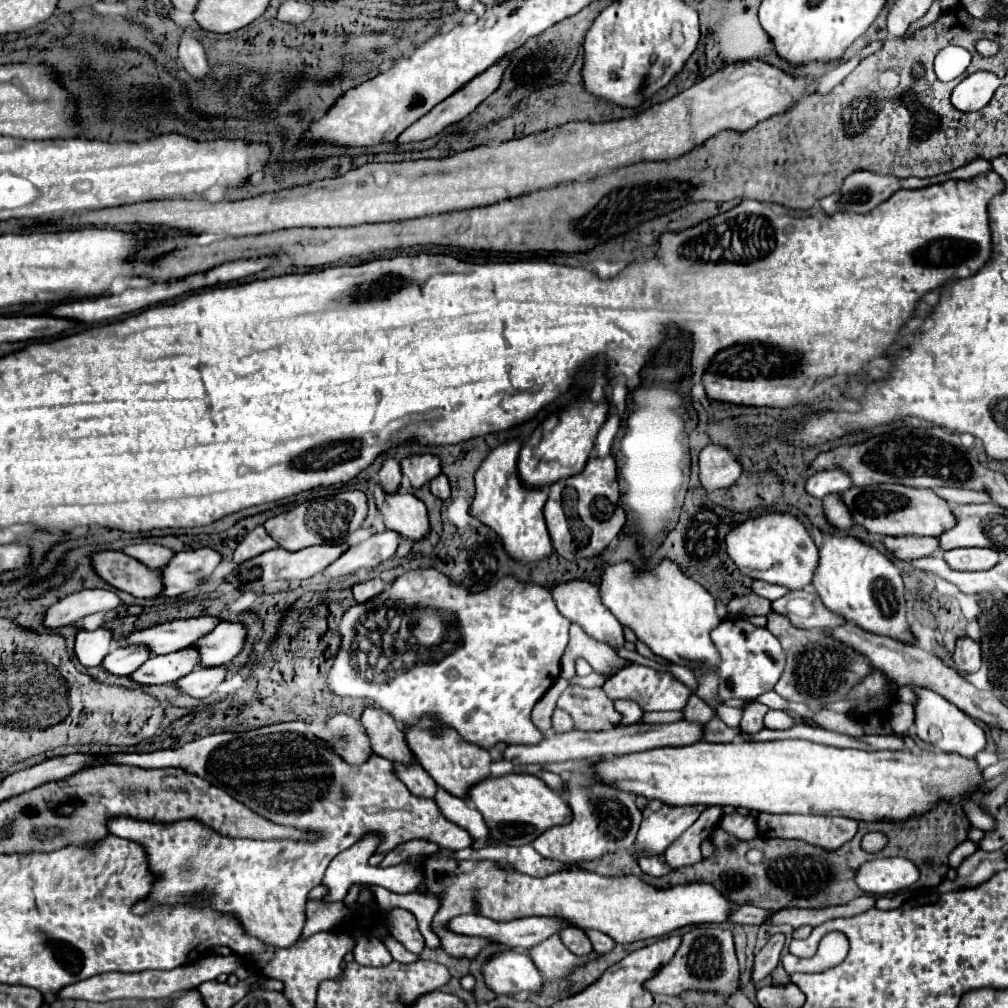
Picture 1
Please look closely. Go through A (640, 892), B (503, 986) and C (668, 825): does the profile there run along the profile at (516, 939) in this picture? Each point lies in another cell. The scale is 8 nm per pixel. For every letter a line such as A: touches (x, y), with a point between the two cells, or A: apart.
A: touches (497, 920)
B: touches (517, 949)
C: apart

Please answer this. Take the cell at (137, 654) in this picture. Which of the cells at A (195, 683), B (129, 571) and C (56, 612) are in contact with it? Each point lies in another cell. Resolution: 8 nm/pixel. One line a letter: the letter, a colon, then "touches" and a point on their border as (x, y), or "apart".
A: apart
B: apart
C: apart

